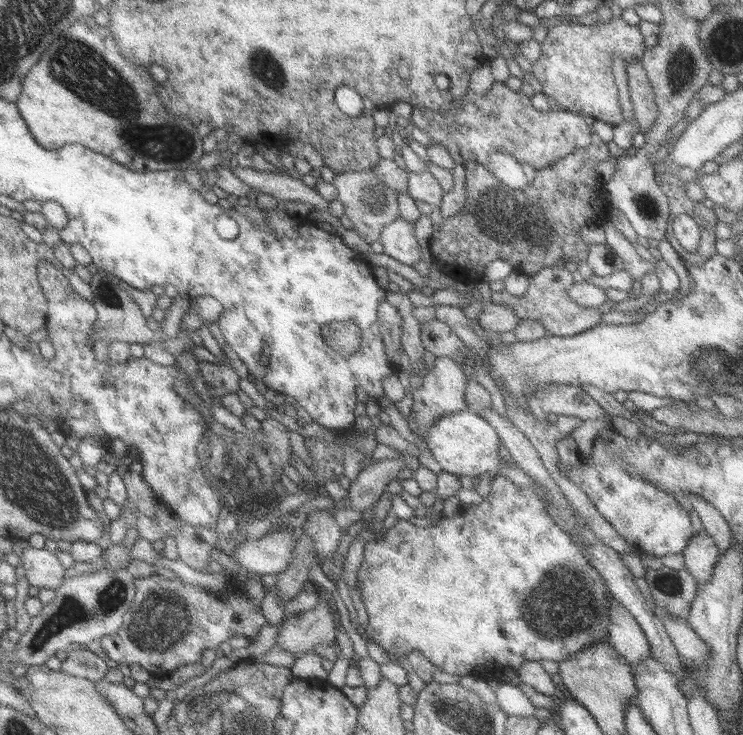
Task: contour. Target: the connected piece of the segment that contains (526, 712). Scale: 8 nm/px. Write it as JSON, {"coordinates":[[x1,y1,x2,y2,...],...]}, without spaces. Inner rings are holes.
{"coordinates":[[498,681,496,688,493,690,493,695,495,695,498,708,506,716,533,717,535,707,519,687,511,683,499,683]]}

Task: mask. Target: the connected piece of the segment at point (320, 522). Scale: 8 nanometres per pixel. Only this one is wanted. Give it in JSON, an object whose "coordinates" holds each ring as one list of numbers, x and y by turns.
{"coordinates":[[327,510,313,512,303,528,312,535,318,557,331,558,339,550,344,530,339,528,334,516,329,515]]}

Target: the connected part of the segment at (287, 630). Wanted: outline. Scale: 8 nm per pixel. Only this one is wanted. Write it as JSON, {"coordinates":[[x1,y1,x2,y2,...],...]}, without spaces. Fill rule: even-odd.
{"coordinates":[[319,592,317,605,302,614,290,615,283,621,278,639,278,646,285,648,298,656,312,652,313,647,320,645,332,646,336,644,338,619,329,602]]}

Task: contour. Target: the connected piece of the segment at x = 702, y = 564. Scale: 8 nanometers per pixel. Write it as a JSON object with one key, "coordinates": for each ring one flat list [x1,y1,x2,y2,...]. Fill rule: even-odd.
{"coordinates":[[704,531,695,533,683,550,683,569,697,586,708,582,718,560,718,551]]}

